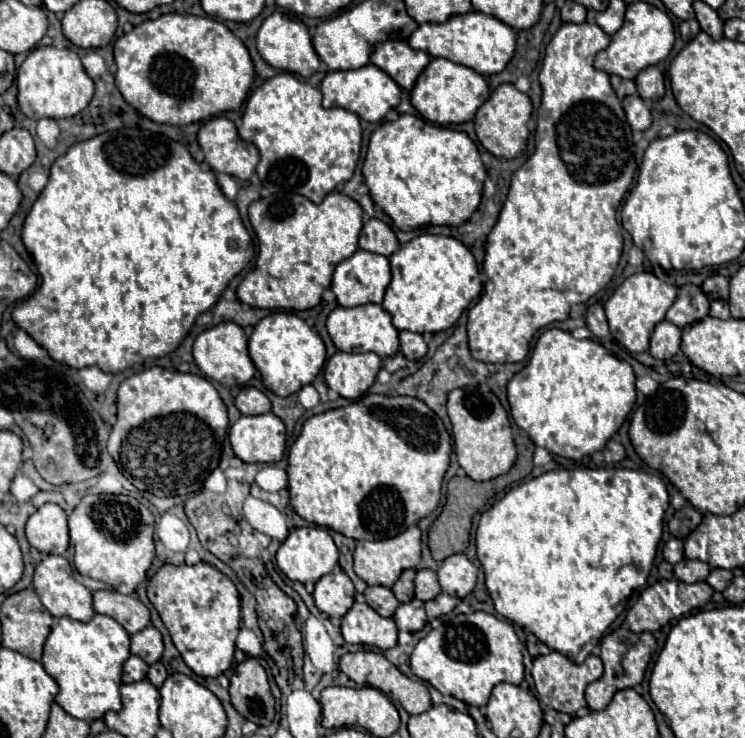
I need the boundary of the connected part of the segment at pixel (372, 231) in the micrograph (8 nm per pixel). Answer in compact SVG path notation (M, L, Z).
M370 219L360 231L360 249L390 257L398 249L394 231L380 219Z

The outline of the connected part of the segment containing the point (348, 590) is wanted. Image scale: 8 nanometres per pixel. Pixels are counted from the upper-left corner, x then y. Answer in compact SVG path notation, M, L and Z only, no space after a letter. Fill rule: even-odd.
M336 565L324 575L312 593L316 607L328 617L342 617L354 603L354 585L350 577Z

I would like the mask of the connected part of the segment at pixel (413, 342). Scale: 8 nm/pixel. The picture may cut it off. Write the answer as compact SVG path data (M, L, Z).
M402 331L400 333L400 353L406 359L420 361L426 355L426 351L428 351L428 347L426 347L420 333L412 333L412 331Z

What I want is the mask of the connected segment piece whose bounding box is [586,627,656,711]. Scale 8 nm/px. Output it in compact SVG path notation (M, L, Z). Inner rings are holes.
M618 627L600 641L600 649L602 649L600 659L604 663L604 675L586 687L586 701L588 707L594 711L602 711L616 691L634 687L642 681L644 671L656 649L656 639L652 637L652 633L632 633L628 627Z

